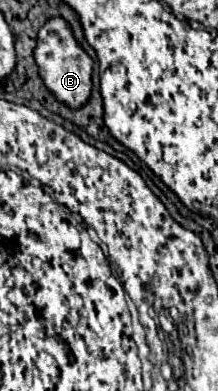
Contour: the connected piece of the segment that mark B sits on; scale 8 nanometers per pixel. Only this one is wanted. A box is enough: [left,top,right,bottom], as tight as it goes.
[33,17,93,109]

